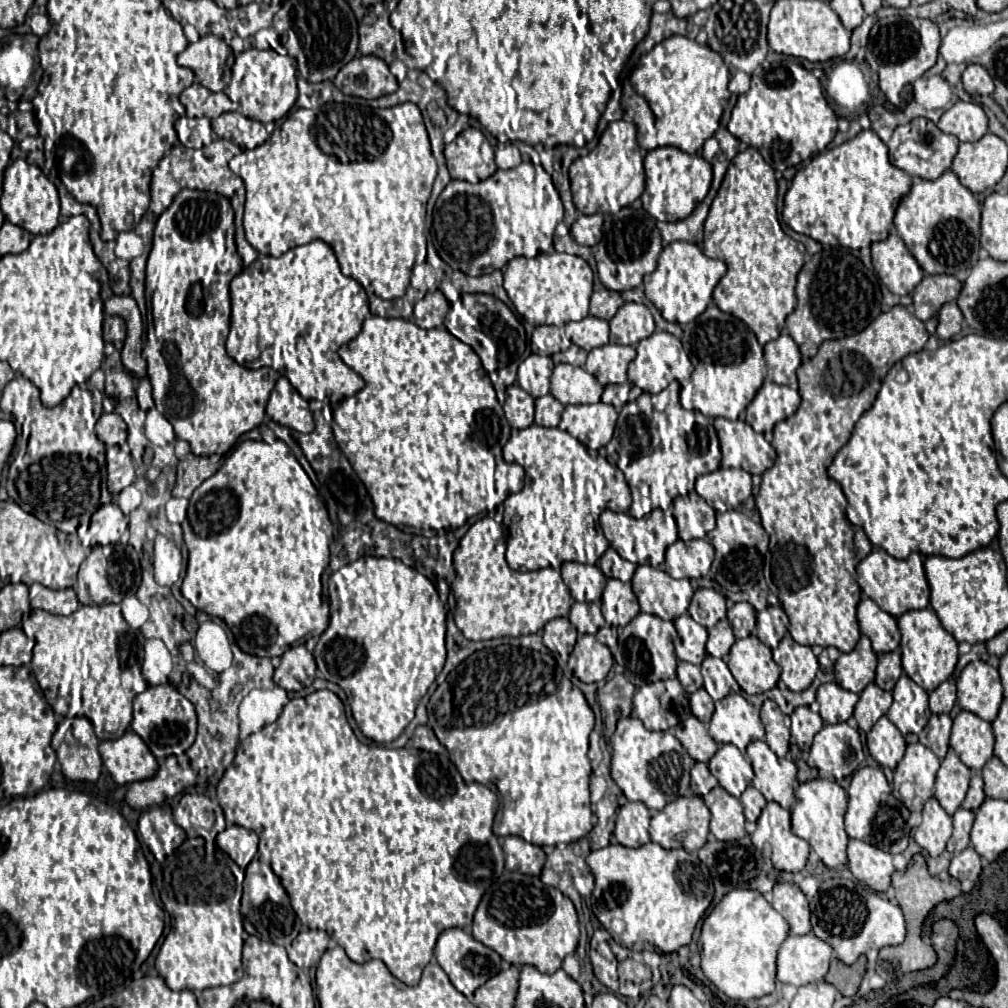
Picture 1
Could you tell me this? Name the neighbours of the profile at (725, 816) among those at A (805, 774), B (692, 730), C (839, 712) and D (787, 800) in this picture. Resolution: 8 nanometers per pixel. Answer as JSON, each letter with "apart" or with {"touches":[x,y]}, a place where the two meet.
{"A":"apart","B":"apart","C":"apart","D":"apart"}

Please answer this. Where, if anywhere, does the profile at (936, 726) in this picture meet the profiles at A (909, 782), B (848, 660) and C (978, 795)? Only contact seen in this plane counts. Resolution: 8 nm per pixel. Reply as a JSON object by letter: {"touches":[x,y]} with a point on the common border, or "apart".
{"A":{"touches":[929,749]},"B":"apart","C":"apart"}

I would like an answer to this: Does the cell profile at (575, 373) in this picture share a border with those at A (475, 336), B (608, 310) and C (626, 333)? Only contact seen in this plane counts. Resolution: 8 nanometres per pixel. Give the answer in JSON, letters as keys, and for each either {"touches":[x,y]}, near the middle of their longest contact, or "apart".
{"A":"apart","B":"apart","C":"apart"}

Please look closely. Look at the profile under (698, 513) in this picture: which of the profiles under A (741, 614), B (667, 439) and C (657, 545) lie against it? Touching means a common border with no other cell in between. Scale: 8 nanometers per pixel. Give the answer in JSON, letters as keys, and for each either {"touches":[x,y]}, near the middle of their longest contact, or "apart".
{"A":"apart","B":{"touches":[681,495]},"C":{"touches":[675,522]}}

